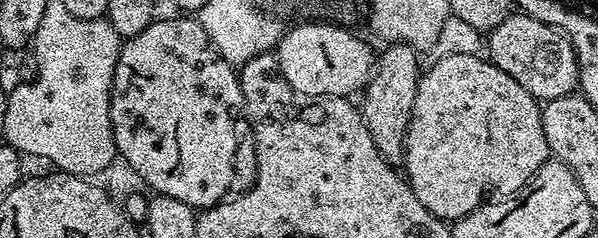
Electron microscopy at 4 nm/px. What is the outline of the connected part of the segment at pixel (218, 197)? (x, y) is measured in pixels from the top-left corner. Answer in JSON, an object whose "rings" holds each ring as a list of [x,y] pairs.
{"rings":[[[162,17],[155,18],[153,23],[148,25],[148,29],[144,29],[144,33],[133,35],[131,39],[125,40],[121,49],[118,50],[118,60],[116,61],[116,71],[112,77],[112,85],[110,86],[110,128],[114,134],[114,150],[121,158],[128,161],[128,165],[132,165],[132,169],[136,169],[136,173],[140,173],[143,184],[147,188],[151,187],[151,192],[159,195],[167,195],[168,197],[176,197],[176,201],[184,201],[184,205],[195,209],[205,209],[208,207],[215,207],[217,203],[222,202],[227,198],[230,187],[230,182],[234,179],[234,154],[238,151],[238,131],[234,126],[238,123],[238,115],[240,119],[240,112],[243,110],[244,104],[242,102],[242,90],[240,89],[240,81],[238,80],[239,72],[231,67],[228,61],[224,61],[224,57],[220,57],[220,53],[212,45],[212,41],[208,37],[208,33],[204,33],[204,25],[200,25],[197,18],[194,17],[178,17],[182,19],[162,19]]]}

